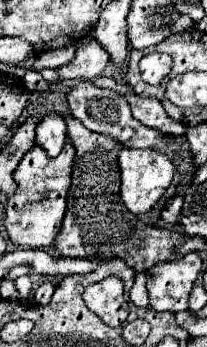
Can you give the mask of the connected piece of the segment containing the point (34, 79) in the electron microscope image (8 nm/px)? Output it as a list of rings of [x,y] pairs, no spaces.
[[[27,71],[27,75],[23,77],[23,81],[25,81],[25,87],[29,91],[47,91],[51,87],[51,83],[39,81],[39,75],[35,71]]]

